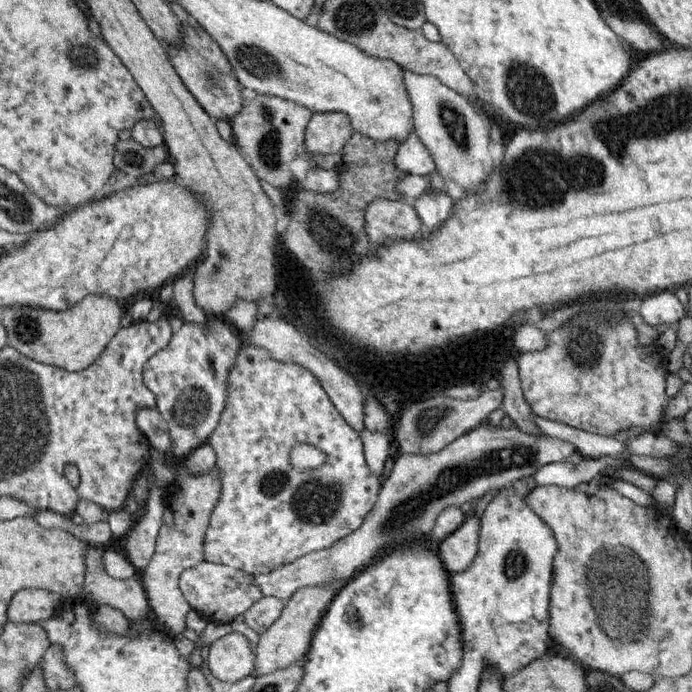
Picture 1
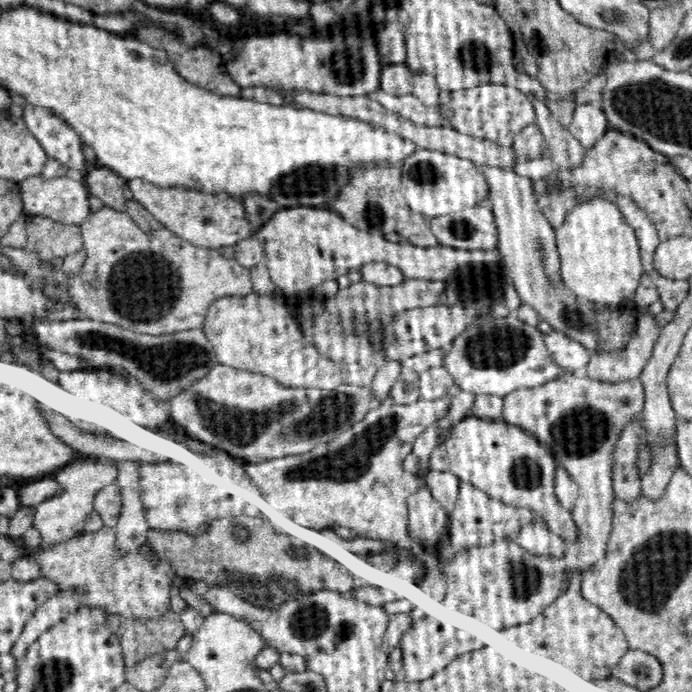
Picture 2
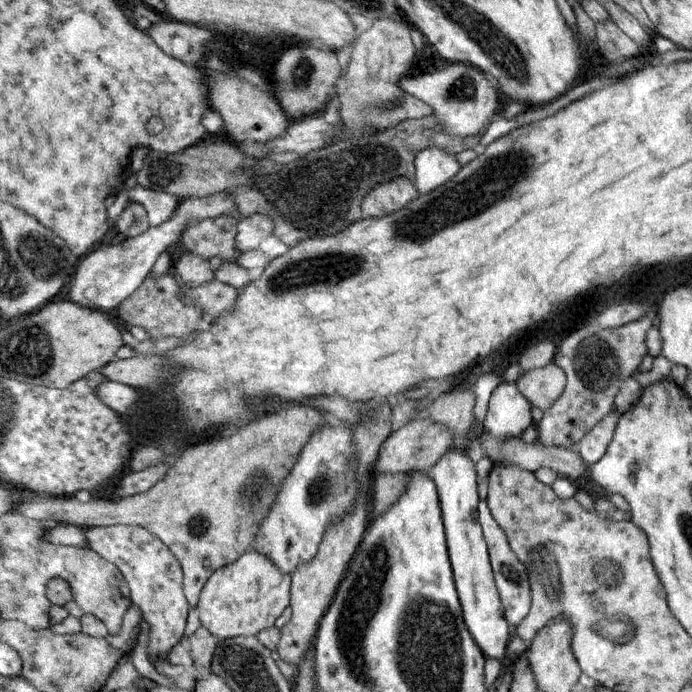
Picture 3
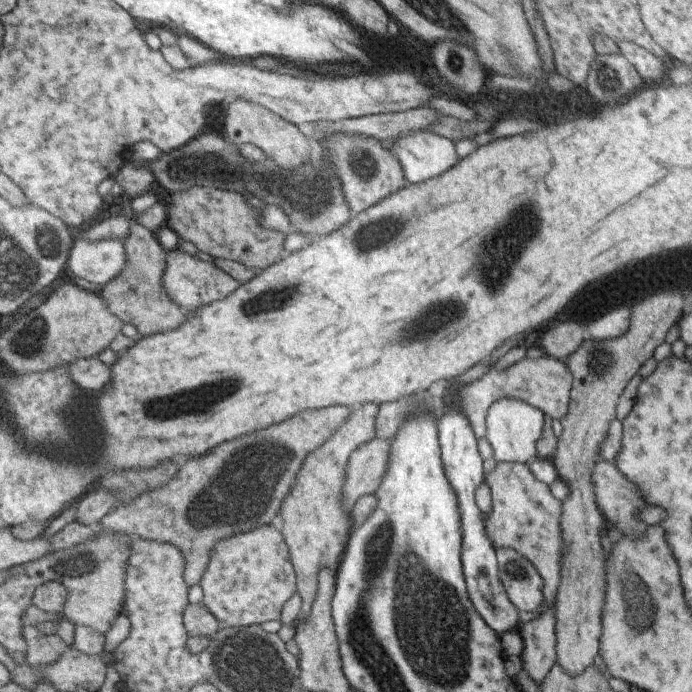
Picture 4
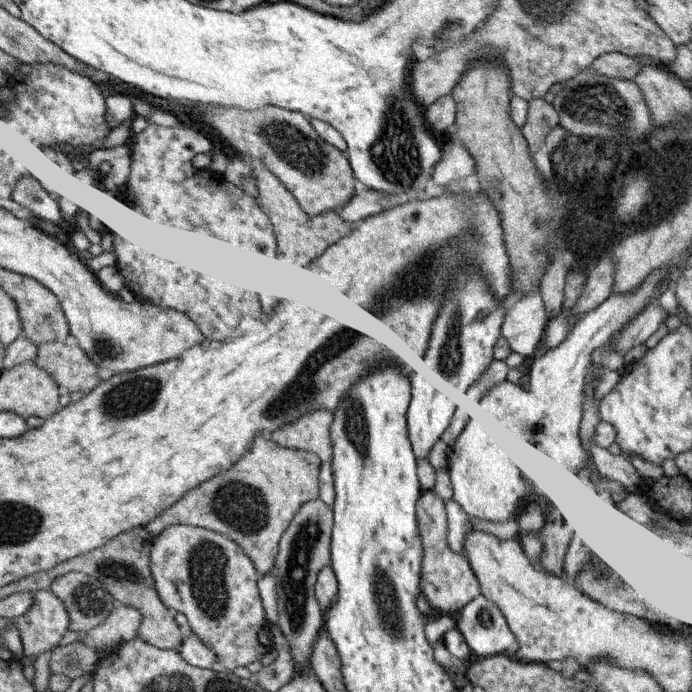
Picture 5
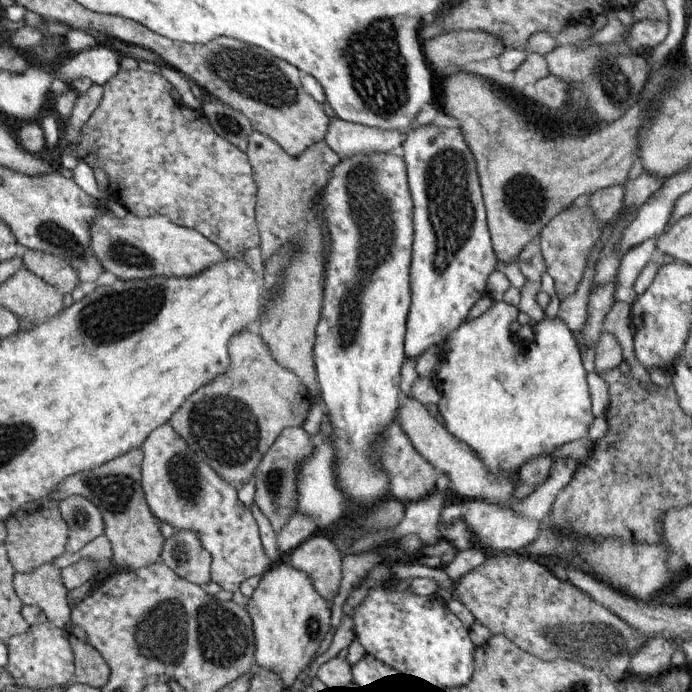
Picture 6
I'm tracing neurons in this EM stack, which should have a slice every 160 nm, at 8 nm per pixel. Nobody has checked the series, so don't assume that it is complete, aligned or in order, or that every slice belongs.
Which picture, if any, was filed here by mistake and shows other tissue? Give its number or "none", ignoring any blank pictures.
2

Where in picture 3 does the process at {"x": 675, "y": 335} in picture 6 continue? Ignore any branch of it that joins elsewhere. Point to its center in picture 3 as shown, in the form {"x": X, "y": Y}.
{"x": 654, "y": 457}

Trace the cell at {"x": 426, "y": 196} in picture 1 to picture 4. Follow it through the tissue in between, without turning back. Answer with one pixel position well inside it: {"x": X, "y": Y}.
{"x": 422, "y": 155}

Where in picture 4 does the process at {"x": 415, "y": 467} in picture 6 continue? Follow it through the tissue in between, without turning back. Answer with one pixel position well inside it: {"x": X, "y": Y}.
{"x": 523, "y": 516}

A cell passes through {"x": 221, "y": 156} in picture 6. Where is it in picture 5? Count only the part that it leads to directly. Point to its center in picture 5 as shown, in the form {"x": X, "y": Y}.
{"x": 185, "y": 224}

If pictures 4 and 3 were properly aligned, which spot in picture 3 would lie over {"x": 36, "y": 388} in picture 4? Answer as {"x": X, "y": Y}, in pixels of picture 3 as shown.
{"x": 32, "y": 400}

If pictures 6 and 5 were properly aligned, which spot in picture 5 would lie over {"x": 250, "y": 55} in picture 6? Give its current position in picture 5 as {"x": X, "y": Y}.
{"x": 265, "y": 112}

